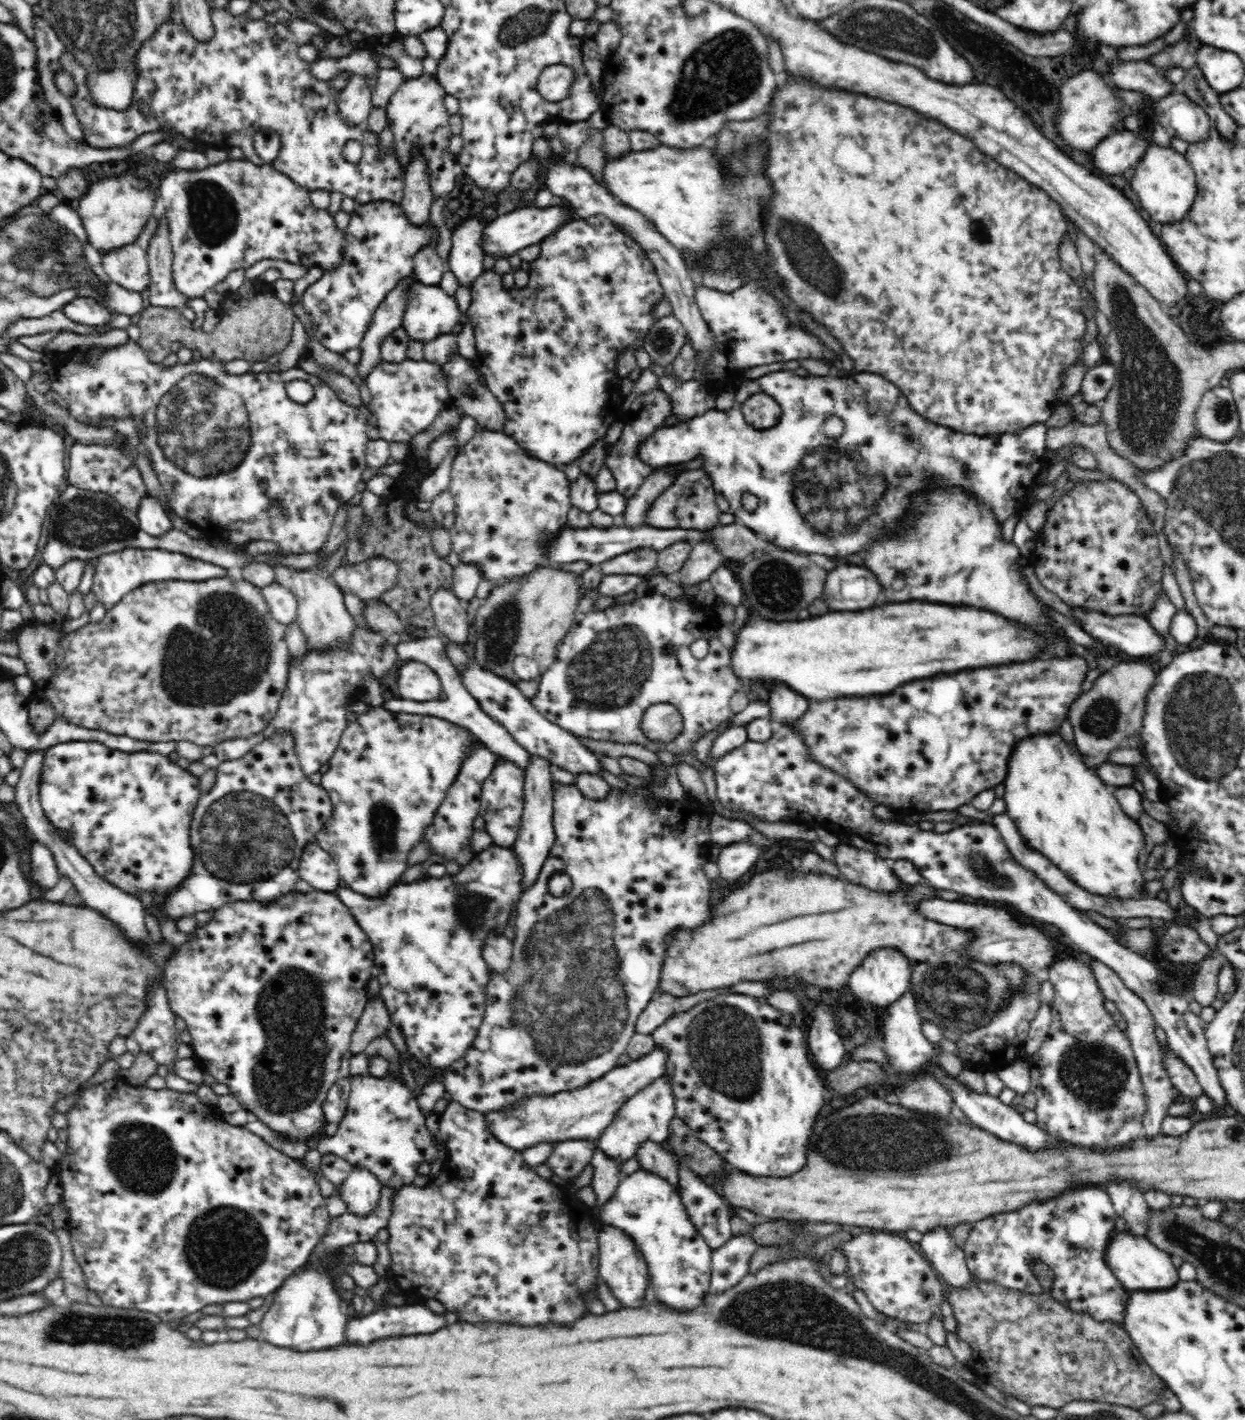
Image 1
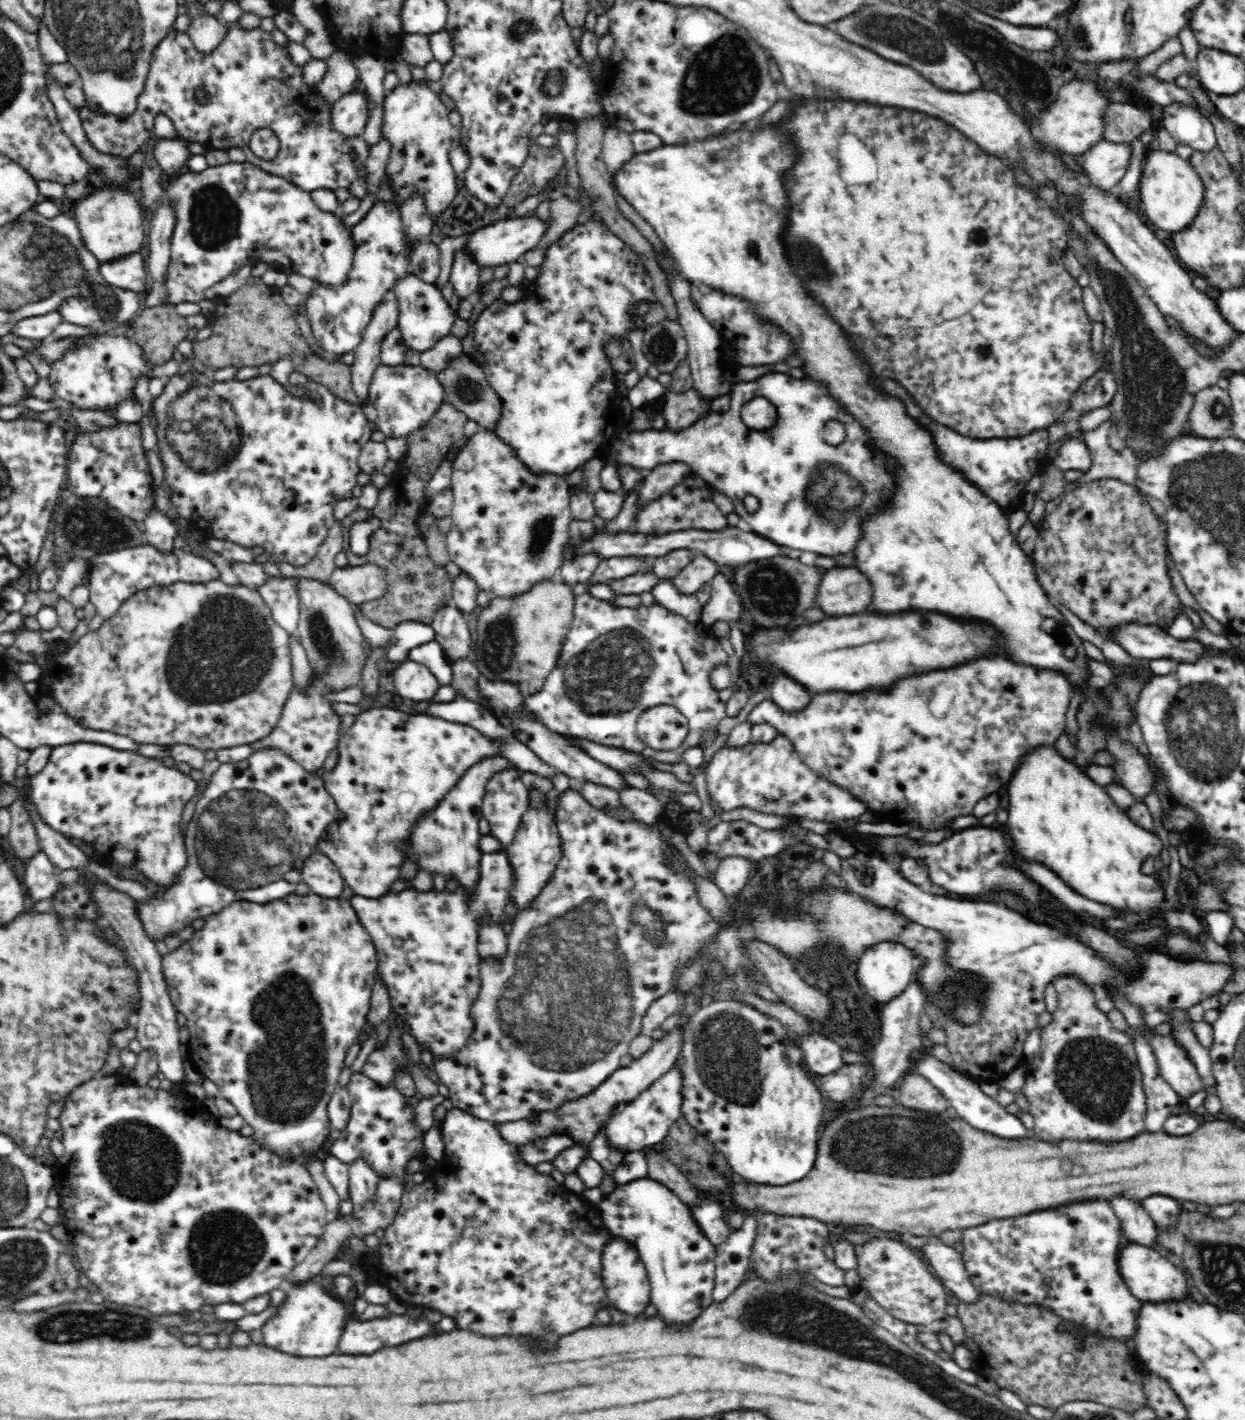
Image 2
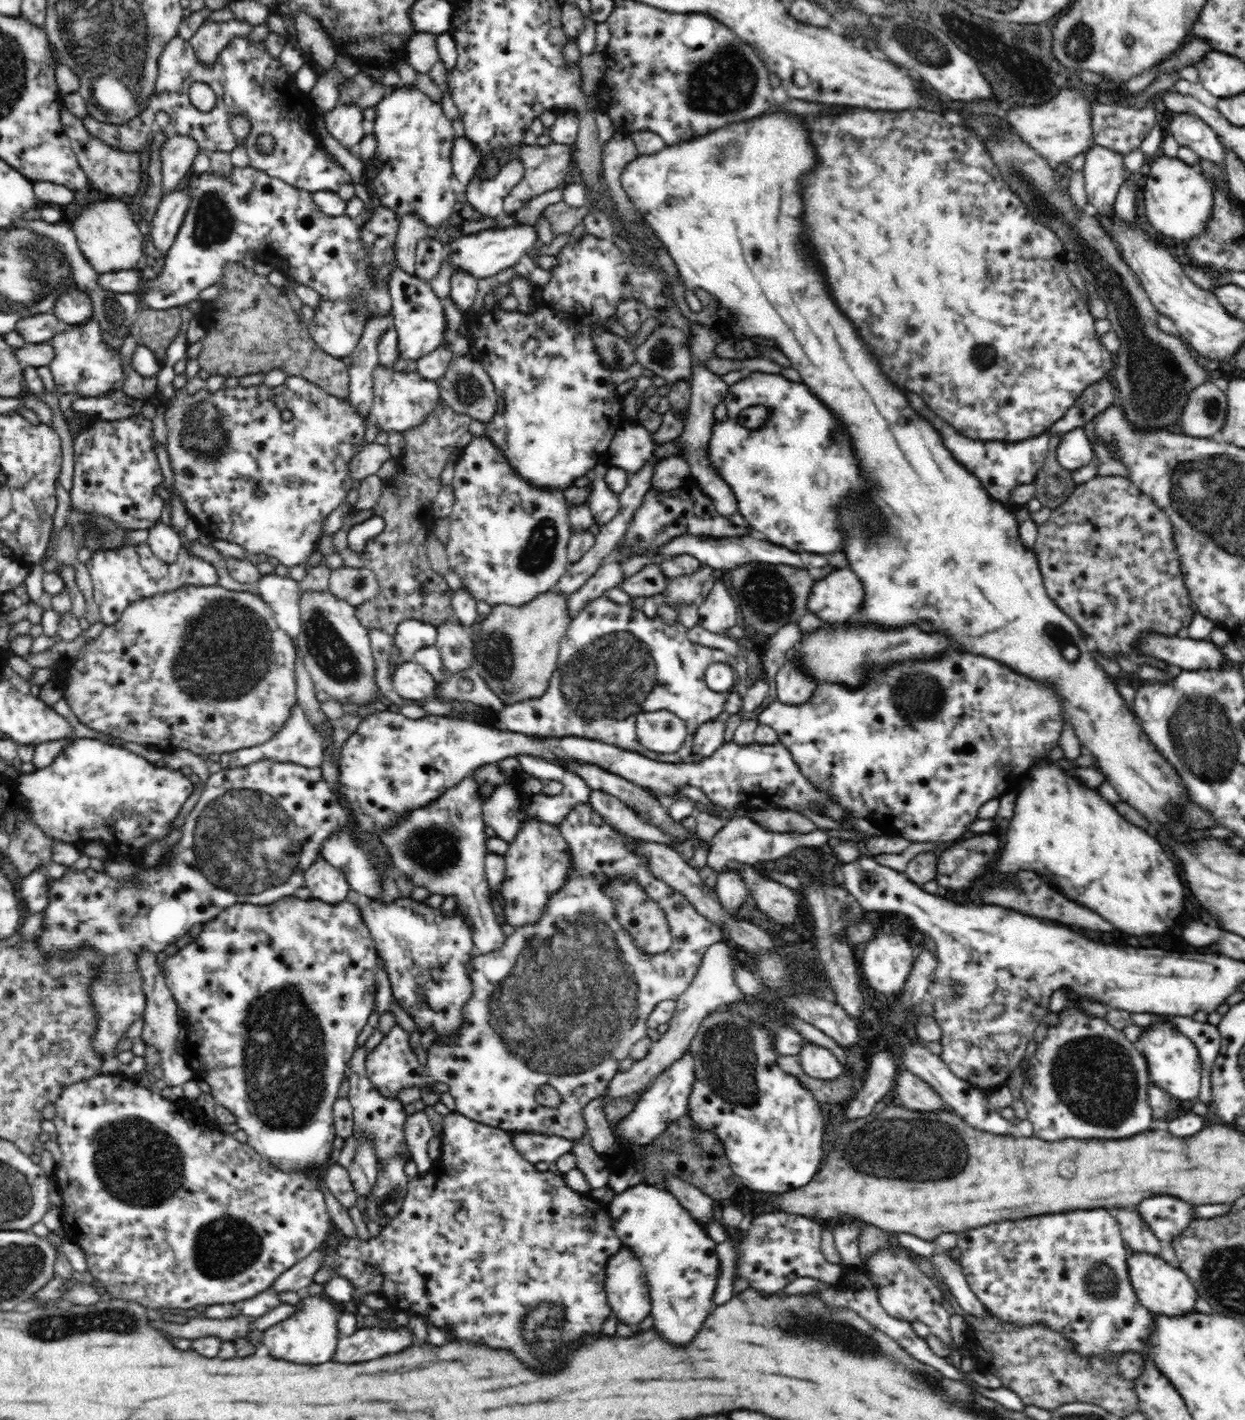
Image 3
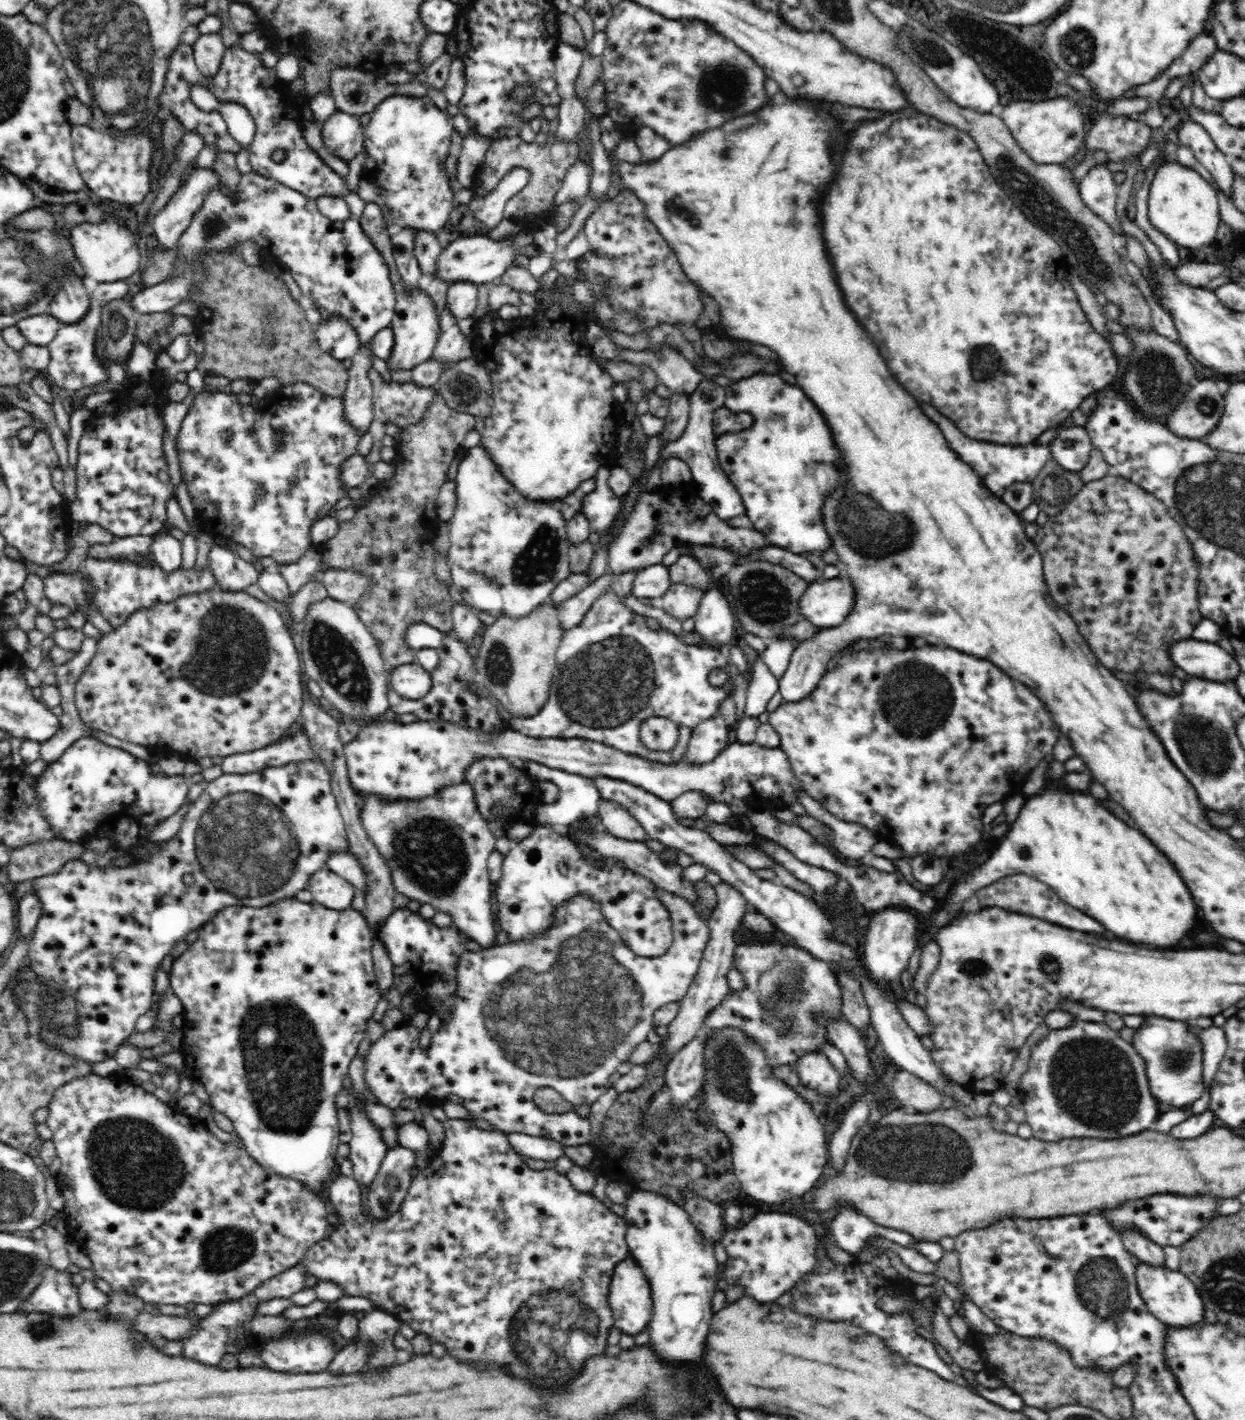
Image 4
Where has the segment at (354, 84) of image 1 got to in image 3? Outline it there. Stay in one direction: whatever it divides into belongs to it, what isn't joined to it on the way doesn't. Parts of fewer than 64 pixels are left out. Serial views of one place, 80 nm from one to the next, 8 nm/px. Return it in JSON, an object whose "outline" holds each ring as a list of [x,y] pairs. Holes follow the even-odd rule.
{"outline":[[[339,103],[338,106],[335,106],[328,113],[324,114],[324,122],[326,130],[329,134],[334,136],[340,144],[347,149],[348,151],[353,151],[356,149],[366,132],[364,132],[364,115],[362,115],[363,109],[360,108],[357,104],[345,104]]]}

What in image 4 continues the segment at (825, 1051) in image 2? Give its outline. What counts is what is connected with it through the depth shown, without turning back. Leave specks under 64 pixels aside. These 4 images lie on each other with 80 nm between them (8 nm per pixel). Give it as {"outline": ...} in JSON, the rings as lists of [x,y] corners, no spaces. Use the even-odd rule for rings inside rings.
{"outline":[[[823,1052],[804,1054],[798,1060],[796,1069],[798,1078],[804,1086],[817,1090],[823,1096],[832,1096],[838,1092],[840,1076]]]}

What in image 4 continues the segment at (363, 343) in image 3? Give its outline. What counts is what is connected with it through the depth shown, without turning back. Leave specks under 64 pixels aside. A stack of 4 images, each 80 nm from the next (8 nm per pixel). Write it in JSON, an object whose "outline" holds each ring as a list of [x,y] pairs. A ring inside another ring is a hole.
{"outline":[[[371,343],[364,344],[356,350],[356,354],[350,358],[352,366],[347,370],[349,379],[345,393],[341,397],[344,405],[344,416],[358,431],[358,437],[369,432],[372,420],[375,417],[373,384],[367,375],[368,369],[372,368],[372,357],[374,356]]]}

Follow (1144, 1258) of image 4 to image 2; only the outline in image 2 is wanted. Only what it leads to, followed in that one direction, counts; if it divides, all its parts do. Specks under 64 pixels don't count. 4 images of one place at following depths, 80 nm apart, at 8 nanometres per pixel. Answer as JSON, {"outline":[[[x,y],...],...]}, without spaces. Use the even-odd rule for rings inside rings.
{"outline":[[[1114,1196],[1109,1201],[1120,1219],[1121,1230],[1130,1243],[1157,1248],[1156,1225],[1140,1202]]]}

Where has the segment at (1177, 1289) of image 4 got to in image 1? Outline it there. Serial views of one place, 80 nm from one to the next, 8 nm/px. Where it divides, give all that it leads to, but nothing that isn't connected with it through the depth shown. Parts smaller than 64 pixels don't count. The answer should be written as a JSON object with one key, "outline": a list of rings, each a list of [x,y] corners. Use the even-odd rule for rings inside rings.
{"outline":[[[1114,1232],[1108,1246],[1104,1261],[1110,1265],[1112,1274],[1127,1288],[1127,1290],[1168,1290],[1178,1282],[1178,1269],[1172,1263],[1170,1255],[1157,1248],[1144,1236],[1136,1236],[1131,1232]]]}

